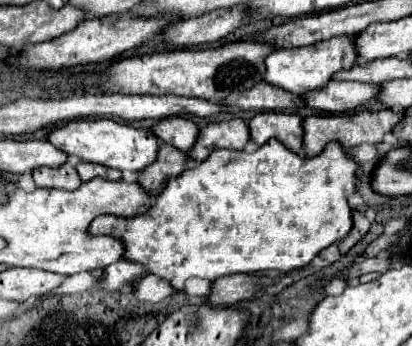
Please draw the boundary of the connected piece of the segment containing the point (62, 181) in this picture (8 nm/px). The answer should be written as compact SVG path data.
M70 162L58 168L36 168L34 182L40 188L62 188L62 190L76 190L82 184L76 168Z

